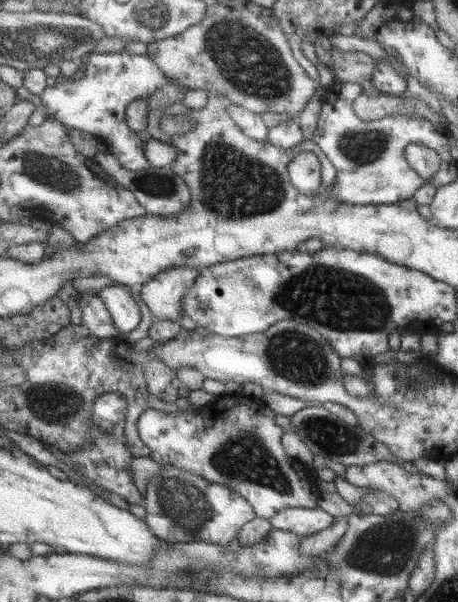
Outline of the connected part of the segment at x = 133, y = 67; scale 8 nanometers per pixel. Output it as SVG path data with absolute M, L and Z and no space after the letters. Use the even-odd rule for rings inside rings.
M126 49L120 53L94 52L81 78L70 78L66 82L47 87L41 97L50 113L67 128L86 131L97 138L108 138L111 141L109 151L124 167L141 172L149 170L153 165L148 158L148 143L129 127L127 109L135 99L151 97L167 83L169 76L149 54L138 54Z

